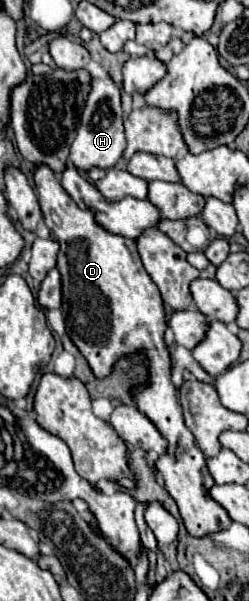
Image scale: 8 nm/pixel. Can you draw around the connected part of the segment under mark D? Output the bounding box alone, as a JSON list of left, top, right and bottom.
[33,165,231,537]

